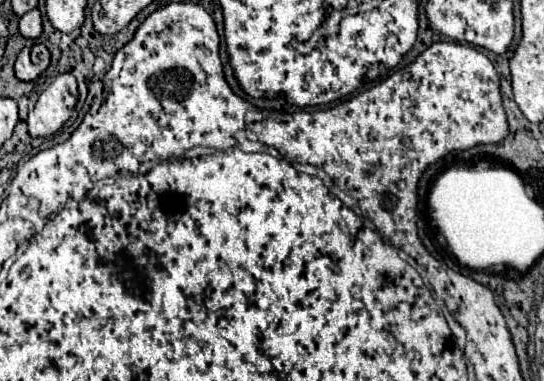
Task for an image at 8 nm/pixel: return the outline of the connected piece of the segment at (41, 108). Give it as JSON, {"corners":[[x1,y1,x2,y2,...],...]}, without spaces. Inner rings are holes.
{"corners":[[59,74,41,94,33,108,33,114,29,114,29,134,33,138,39,136,51,136,55,134,73,114,73,108,77,104,77,80,73,74]]}

